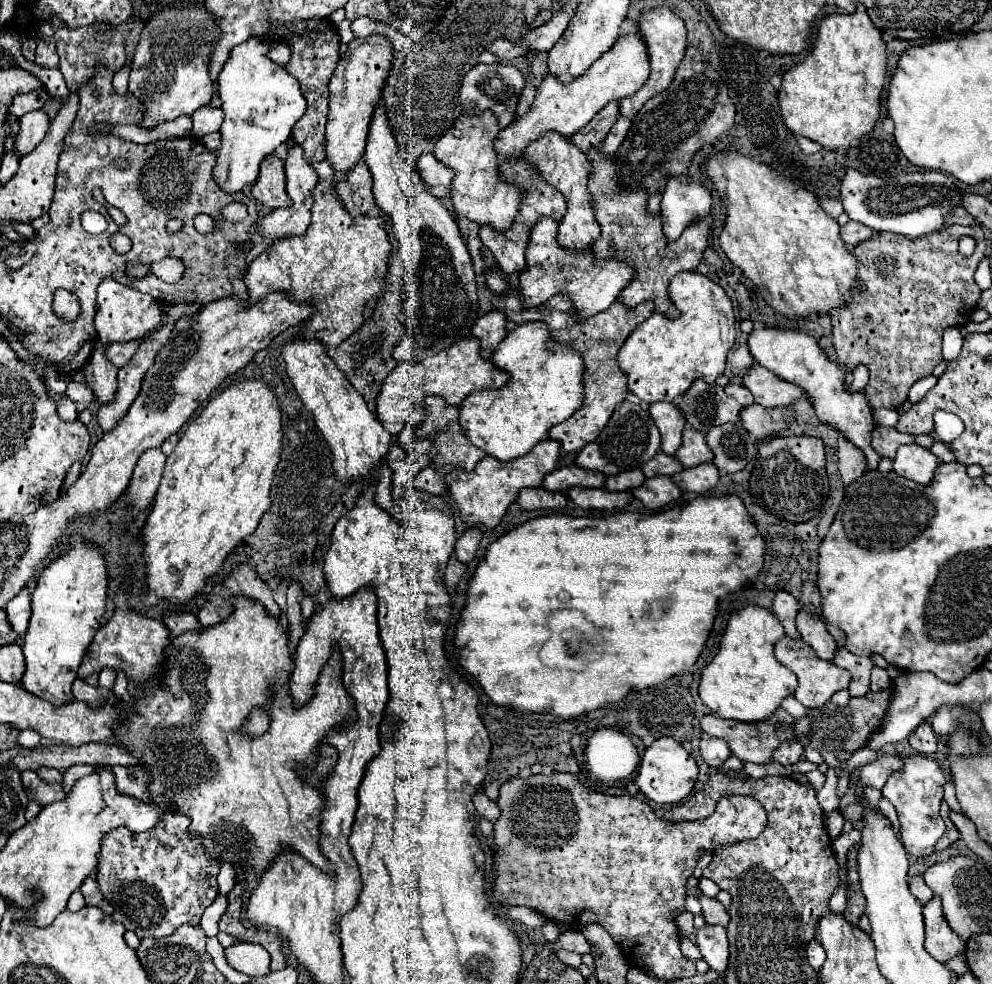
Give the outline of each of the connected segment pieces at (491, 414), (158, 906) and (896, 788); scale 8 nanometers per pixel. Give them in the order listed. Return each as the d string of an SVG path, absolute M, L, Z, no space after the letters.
M521 323L517 325L501 345L497 345L491 363L497 365L501 371L507 371L511 379L501 389L485 389L471 393L459 407L459 423L465 437L485 451L489 457L499 461L511 461L529 453L539 441L547 439L547 433L553 425L571 417L577 407L581 405L581 391L583 391L583 363L573 347L561 347L549 339L549 331L545 331L545 323Z
M165 809L163 815L157 827L147 833L131 833L125 827L117 827L105 833L101 841L97 865L101 893L115 907L113 919L135 931L139 939L167 937L185 923L199 925L203 911L219 893L219 861L207 857L197 835L189 835L191 819L177 813L177 809Z
M911 755L905 757L903 769L893 773L883 787L883 797L887 797L895 805L899 815L899 825L901 825L899 837L907 853L915 857L931 855L935 843L945 833L945 823L939 817L939 805L943 801L943 785L945 785L945 775L939 769L937 761L923 755Z

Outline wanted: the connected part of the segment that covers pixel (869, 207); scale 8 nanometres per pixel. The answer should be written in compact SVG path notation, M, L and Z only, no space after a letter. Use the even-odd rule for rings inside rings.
M847 169L841 179L841 203L851 221L863 223L873 231L893 231L909 239L929 235L943 229L945 215L961 205L961 193L953 183L947 183L945 173L903 173L891 179L867 175L857 169Z

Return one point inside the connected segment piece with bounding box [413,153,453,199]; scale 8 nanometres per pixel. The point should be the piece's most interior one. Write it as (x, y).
(435, 175)

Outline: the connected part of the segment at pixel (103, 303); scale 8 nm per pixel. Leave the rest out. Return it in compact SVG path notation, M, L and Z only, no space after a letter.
M105 279L97 289L97 315L95 315L95 329L99 341L107 347L109 343L127 343L145 337L149 331L159 327L161 323L161 305L137 289L125 287L113 279Z

